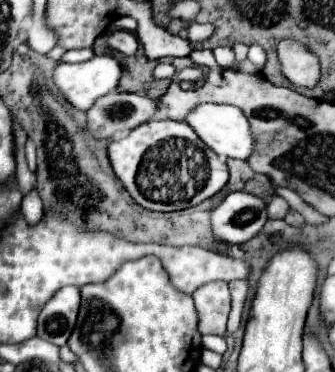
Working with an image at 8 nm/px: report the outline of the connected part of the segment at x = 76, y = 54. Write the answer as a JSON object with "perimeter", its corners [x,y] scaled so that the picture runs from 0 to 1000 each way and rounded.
{"perimeter":[[[227,132],[227,137],[197,137],[185,148],[191,169],[239,169],[239,164],[263,164],[281,153],[275,132]]]}

